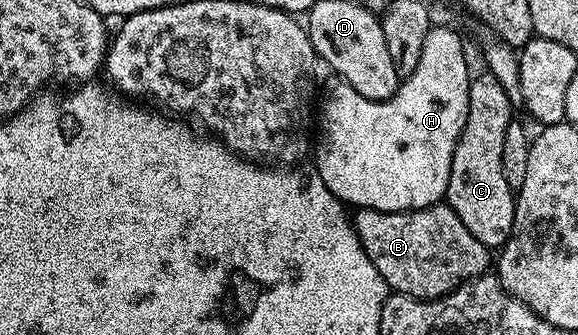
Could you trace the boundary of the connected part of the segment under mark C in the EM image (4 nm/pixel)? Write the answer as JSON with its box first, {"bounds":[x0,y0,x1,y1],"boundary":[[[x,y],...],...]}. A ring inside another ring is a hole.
{"bounds":[446,73,516,249],"boundary":[[[481,73],[470,82],[470,109],[466,125],[450,165],[450,181],[446,202],[458,213],[462,225],[490,249],[503,247],[514,225],[516,196],[506,183],[502,169],[502,145],[507,126],[514,120],[514,104],[506,97],[506,89],[492,75]]]}

